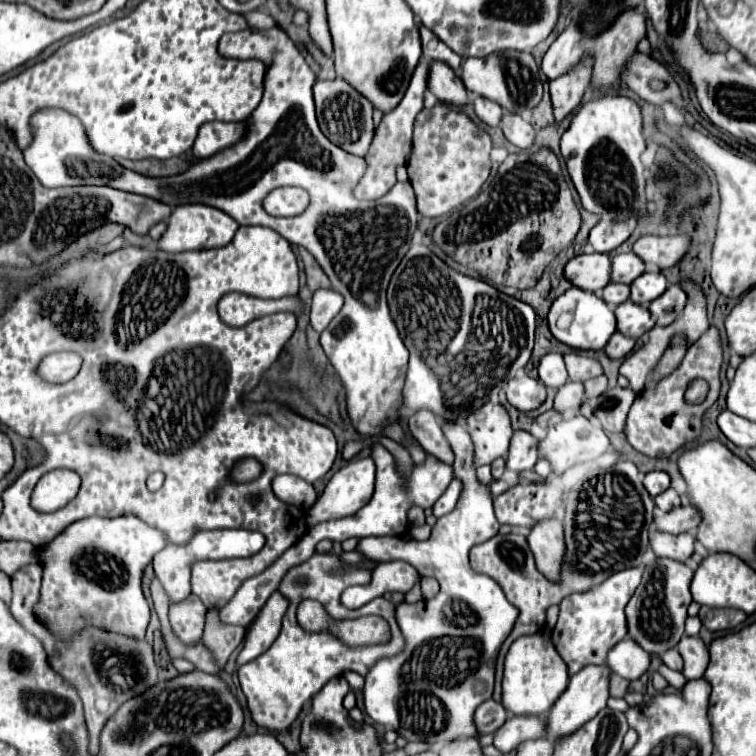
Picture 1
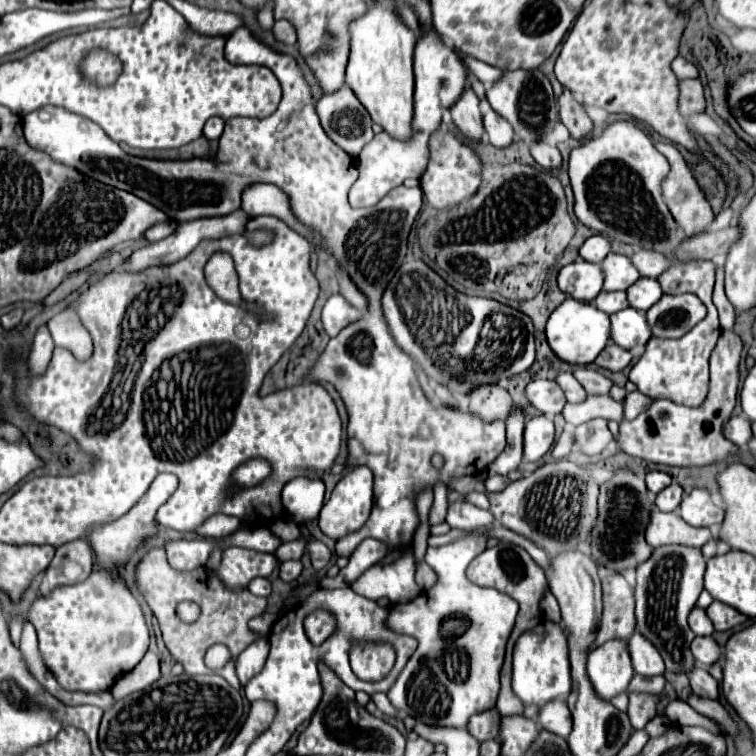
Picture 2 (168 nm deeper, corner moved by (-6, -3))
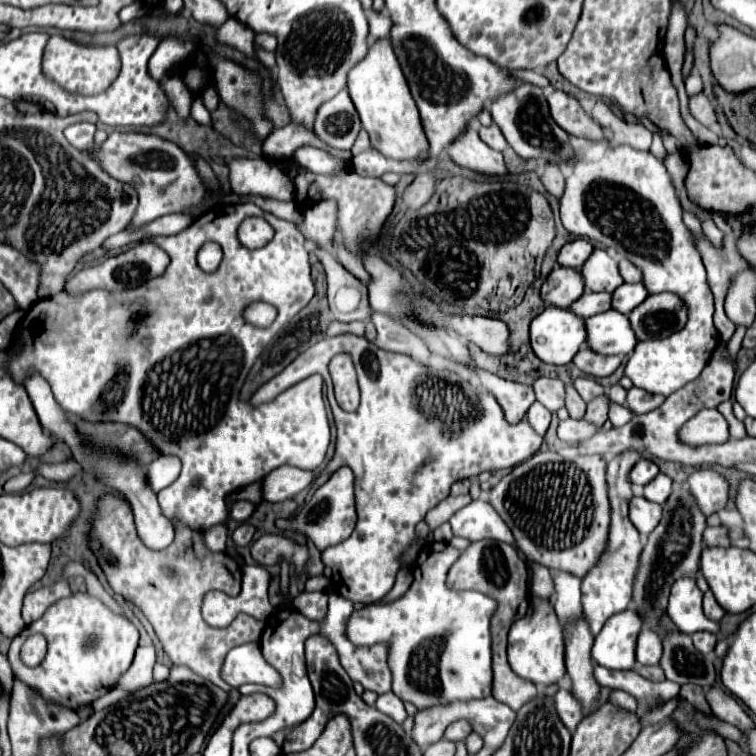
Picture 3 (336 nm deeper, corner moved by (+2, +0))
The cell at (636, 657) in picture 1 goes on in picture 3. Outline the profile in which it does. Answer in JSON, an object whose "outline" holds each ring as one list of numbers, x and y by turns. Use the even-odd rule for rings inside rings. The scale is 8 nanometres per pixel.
{"outline":[[642,628,636,646,636,660,644,666,654,666,660,662,660,656,662,656,660,636,650,628]]}

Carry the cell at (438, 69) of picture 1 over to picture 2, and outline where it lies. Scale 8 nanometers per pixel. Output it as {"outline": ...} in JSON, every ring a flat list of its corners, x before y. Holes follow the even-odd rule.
{"outline":[[466,87,462,91,462,95,456,99,456,103,450,107,450,115,452,121,456,123,456,127,460,129,460,133,466,139,482,139,484,127,482,127,482,115,478,109,478,97,474,95,474,91,470,87]]}

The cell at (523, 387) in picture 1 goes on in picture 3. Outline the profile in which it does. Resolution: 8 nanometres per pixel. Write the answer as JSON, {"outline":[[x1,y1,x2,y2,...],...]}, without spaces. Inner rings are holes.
{"outline":[[538,378,534,382,534,392,536,400,542,402,550,412,556,412,558,408,564,406,564,396,566,396,566,384,556,378]]}

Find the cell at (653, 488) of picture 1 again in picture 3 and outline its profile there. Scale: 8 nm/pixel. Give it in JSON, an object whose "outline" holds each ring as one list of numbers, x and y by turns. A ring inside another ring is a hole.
{"outline":[[640,458,640,460,634,464,634,468,630,470,628,478,630,478,630,482,632,482,634,486,644,486,644,484,648,484,650,480,654,480,658,472,660,472,660,470,658,470,658,466,656,466,652,460]]}

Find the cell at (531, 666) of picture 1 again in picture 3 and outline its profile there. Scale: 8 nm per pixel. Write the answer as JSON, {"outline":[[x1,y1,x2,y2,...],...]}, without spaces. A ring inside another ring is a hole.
{"outline":[[532,598,524,618,516,620,508,634,510,668,534,684,554,684,566,674,564,666,564,634,550,600]]}

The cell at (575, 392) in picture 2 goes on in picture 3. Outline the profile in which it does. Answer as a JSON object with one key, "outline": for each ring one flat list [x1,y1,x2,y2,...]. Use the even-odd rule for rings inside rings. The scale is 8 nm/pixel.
{"outline":[[566,386,566,408,574,420,582,420,586,414,586,402,580,398,580,394,576,394,574,386]]}

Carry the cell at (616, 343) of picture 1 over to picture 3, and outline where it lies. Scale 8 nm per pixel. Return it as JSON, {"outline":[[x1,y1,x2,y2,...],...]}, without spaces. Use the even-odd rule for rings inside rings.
{"outline":[[582,348,576,358,572,360,586,376,592,378,602,378,602,376,610,376,618,366,620,366,620,358,618,356,600,356,594,354,590,348]]}

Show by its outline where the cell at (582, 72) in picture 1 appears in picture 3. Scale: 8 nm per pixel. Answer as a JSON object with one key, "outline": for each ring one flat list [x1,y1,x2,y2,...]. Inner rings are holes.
{"outline":[[554,90,548,94,550,114,560,128,564,128,572,136,588,138,588,140,602,140,604,128,592,120,592,116,578,104,576,98,568,96,562,90]]}

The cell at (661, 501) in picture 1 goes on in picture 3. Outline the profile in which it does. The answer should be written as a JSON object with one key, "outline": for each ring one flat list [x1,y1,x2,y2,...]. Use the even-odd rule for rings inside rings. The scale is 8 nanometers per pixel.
{"outline":[[658,474,648,486,644,486,644,496,656,504,662,504,672,492,672,480,666,474]]}

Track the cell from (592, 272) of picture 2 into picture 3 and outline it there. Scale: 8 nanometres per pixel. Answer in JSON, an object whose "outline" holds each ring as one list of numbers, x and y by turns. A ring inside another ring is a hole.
{"outline":[[556,266,542,284,540,296,550,306,570,308,570,304,576,302,582,296,582,292,584,292,584,280,580,278,580,272]]}

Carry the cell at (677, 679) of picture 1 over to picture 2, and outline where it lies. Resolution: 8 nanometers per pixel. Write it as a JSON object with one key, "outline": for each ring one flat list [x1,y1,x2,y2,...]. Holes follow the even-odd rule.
{"outline":[[690,693,688,699,686,699,686,703,688,703,692,709,696,709,700,715,706,715,706,717,718,721,720,725,724,725,724,729,726,729,728,733,734,733,734,731,736,731,736,723,732,721,732,717,728,715,728,711,724,709,724,705,722,705,720,701,706,699,706,697,700,697,700,695,696,695,696,693]]}

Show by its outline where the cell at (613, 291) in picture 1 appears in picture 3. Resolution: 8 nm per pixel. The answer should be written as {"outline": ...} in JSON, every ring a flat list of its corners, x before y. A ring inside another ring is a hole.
{"outline":[[584,292,572,306,570,310,580,316,580,318,590,318,594,314,600,314,600,312,606,312,610,310,610,300,612,296,608,292]]}

